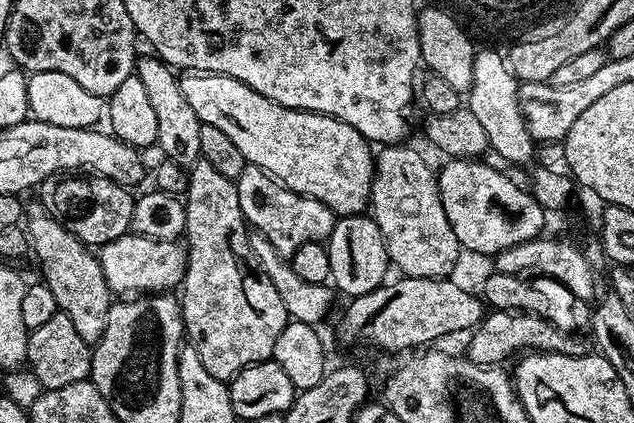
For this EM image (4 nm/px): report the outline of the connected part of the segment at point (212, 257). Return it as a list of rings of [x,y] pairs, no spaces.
[[[199,159],[193,163],[192,168],[188,169],[189,185],[183,197],[185,205],[185,235],[184,243],[187,245],[187,263],[185,265],[185,279],[179,285],[179,303],[181,306],[181,321],[185,324],[185,335],[188,343],[199,354],[199,359],[203,361],[203,366],[207,366],[210,374],[215,374],[215,378],[226,382],[233,379],[234,376],[247,366],[258,364],[264,360],[270,359],[275,350],[275,338],[279,338],[279,334],[283,330],[283,326],[289,323],[290,318],[287,310],[283,306],[283,301],[279,299],[279,294],[275,291],[275,286],[271,286],[271,278],[267,278],[267,274],[263,274],[263,270],[259,266],[259,262],[255,258],[255,254],[251,250],[251,242],[249,237],[251,229],[245,223],[245,215],[239,206],[239,190],[237,189],[237,181],[231,178],[223,178],[223,174],[219,174],[219,170],[215,170],[215,166],[211,166],[211,162]]]

